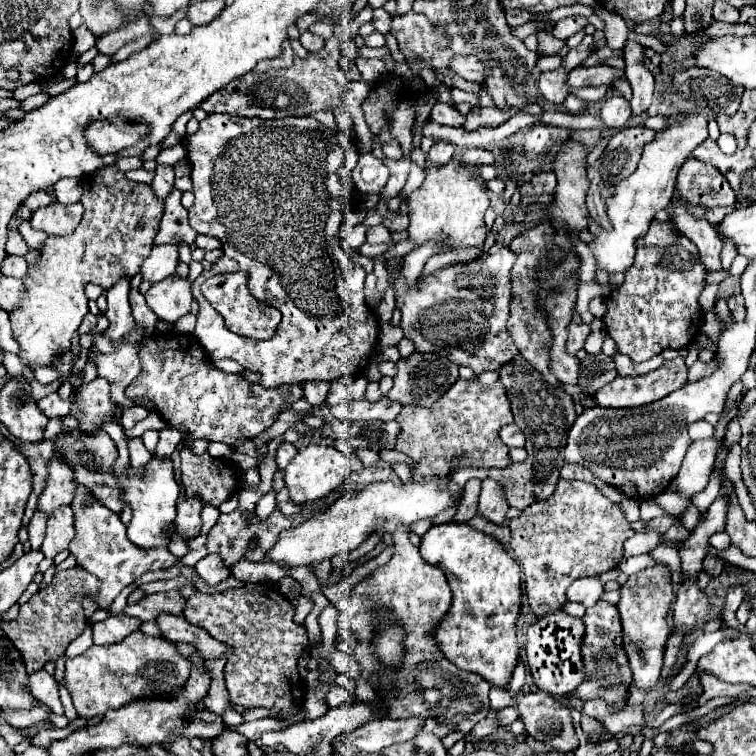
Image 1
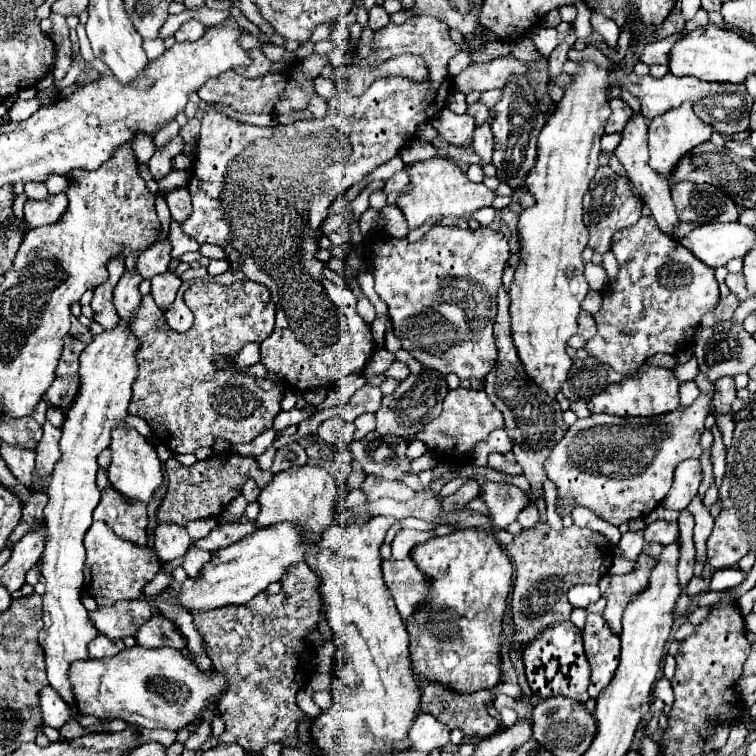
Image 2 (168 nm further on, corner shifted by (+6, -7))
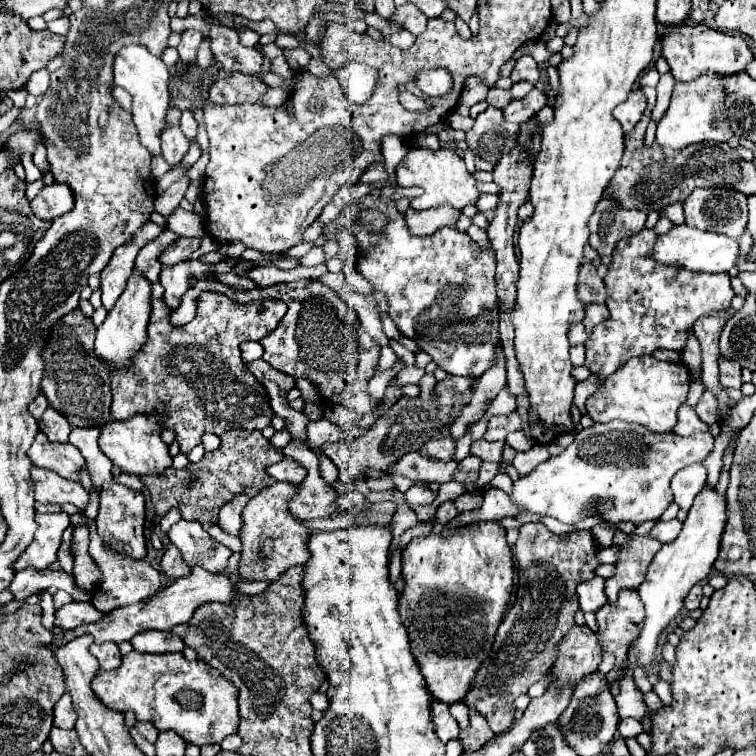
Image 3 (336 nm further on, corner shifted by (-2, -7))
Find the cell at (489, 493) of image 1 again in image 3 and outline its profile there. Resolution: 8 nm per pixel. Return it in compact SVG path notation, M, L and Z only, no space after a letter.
M625 421L595 423L593 427L579 431L575 435L575 441L565 449L565 453L561 453L557 457L549 457L535 471L531 471L529 475L515 481L513 493L509 497L523 511L549 515L549 517L555 517L569 525L581 521L585 517L585 507L589 505L589 501L593 497L599 497L601 501L613 501L611 513L607 513L607 517L603 517L605 521L633 521L633 523L641 525L643 521L649 521L649 519L655 521L663 515L663 511L673 501L673 493L669 487L671 477L679 469L683 469L691 463L703 461L703 457L707 457L707 453L711 453L711 445L713 445L713 435L705 433L705 431L695 431L689 437L679 437L675 433L657 435L657 433L643 429L641 425L631 425Z

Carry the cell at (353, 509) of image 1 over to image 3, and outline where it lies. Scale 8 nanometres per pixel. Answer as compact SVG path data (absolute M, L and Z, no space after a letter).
M193 567L191 575L187 577L179 577L179 581L173 581L169 587L165 587L163 591L159 591L157 595L149 597L147 601L135 603L135 605L125 605L125 607L117 607L113 611L109 611L103 619L99 619L97 623L91 625L79 625L63 635L55 635L51 641L51 649L65 645L67 641L81 637L81 635L91 635L95 639L95 643L105 643L105 641L113 641L113 643L121 643L121 641L129 641L131 637L135 637L141 631L169 631L171 627L179 625L179 623L187 623L191 619L191 613L207 603L207 601L231 601L231 597L235 595L235 583L231 581L231 577L227 575L219 575L219 573L207 573L205 569Z

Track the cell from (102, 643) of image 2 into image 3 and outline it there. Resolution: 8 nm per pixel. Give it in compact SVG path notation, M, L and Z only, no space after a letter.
M93 643L93 645L89 645L89 651L91 651L91 655L97 657L101 669L117 669L121 665L121 653L119 653L117 645Z

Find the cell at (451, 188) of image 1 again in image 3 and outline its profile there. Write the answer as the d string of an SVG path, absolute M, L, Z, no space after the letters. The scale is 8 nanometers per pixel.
M411 149L395 169L395 181L397 185L409 187L409 185L421 185L425 189L425 195L411 201L411 207L415 209L431 209L439 205L451 205L455 209L463 209L465 205L473 205L479 197L479 191L475 187L475 179L465 167L465 161L453 151L453 149Z

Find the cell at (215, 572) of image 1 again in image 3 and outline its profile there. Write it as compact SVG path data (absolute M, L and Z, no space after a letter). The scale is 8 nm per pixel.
M181 519L175 523L169 533L169 543L175 545L189 567L203 567L211 573L217 573L227 567L231 551L217 543L197 521Z

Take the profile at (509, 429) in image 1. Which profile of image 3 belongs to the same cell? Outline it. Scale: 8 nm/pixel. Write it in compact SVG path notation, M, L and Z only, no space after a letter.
M479 439L479 441L471 443L471 453L477 455L479 459L491 461L491 463L501 461L501 449L503 449L503 443L489 443L485 439Z

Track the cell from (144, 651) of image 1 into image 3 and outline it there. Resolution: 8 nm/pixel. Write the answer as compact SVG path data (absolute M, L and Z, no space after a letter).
M131 651L123 657L119 669L99 671L91 683L93 693L115 711L133 711L137 721L149 721L159 731L175 731L187 743L209 745L221 743L225 737L235 735L239 727L237 689L221 673L215 673L203 661L187 661L181 653L149 655Z

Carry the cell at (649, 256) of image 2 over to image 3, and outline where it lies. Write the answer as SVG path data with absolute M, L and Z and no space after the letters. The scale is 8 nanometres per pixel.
M643 229L639 237L619 241L609 273L603 279L611 317L595 325L591 337L585 341L585 367L603 379L631 357L651 355L657 349L681 351L687 343L687 329L703 313L727 309L735 297L729 273L687 273L685 269L663 269L663 265L655 265L651 257L655 237L657 233L653 229Z

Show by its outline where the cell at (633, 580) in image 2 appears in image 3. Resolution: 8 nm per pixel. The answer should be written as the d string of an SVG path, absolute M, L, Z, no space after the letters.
M649 535L631 537L619 545L619 561L615 563L615 575L605 579L605 593L609 601L615 601L621 589L637 589L645 579L647 567L661 543Z

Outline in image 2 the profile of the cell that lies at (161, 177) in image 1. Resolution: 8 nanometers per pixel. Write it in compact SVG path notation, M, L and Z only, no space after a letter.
M177 135L169 145L161 147L155 151L155 155L149 159L149 169L151 169L151 175L155 181L163 179L165 175L171 173L171 157L175 157L177 153L181 153L185 147L185 141Z

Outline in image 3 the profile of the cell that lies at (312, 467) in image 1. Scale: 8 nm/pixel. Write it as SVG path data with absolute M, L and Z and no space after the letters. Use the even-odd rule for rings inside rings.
M275 483L263 489L263 493L255 495L245 505L241 513L243 525L239 531L239 539L243 547L241 547L241 561L239 561L237 573L241 581L277 581L281 573L285 573L289 567L303 565L309 559L305 541L311 533L307 531L307 527L303 527L301 521L295 521L287 513L287 497L293 497L297 491L299 491L297 485ZM267 541L273 541L273 549L271 553L263 555L263 547Z

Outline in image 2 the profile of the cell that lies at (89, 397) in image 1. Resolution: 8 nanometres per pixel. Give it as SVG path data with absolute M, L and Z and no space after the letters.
M119 321L111 331L103 331L93 337L91 345L81 355L81 385L73 399L73 405L65 413L63 437L61 437L61 461L47 487L49 503L45 507L47 543L43 551L43 629L39 633L39 643L43 645L47 657L47 679L53 689L59 691L65 701L73 703L73 693L67 681L69 665L77 659L89 659L87 643L97 635L87 609L81 603L83 589L83 565L85 547L83 533L93 523L93 509L97 507L101 493L97 489L97 455L109 447L111 431L125 423L127 405L131 399L131 383L137 377L135 349L139 339L129 329L129 323Z

